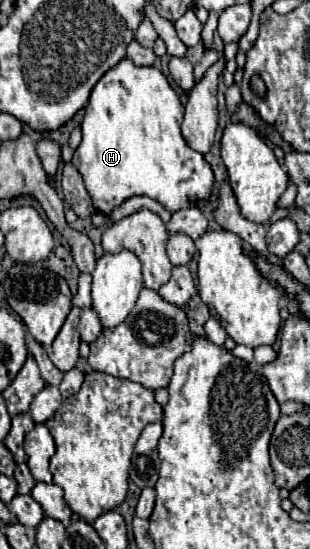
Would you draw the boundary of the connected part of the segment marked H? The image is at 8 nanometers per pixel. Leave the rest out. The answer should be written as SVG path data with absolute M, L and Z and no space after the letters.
M123 59L105 73L105 77L101 77L85 105L85 117L81 123L83 141L73 155L73 165L77 165L97 211L109 215L117 205L133 195L147 195L171 213L177 209L197 207L209 199L213 189L213 171L203 155L191 149L181 137L181 121L183 105L167 83L167 77L157 67L137 67L129 59Z

